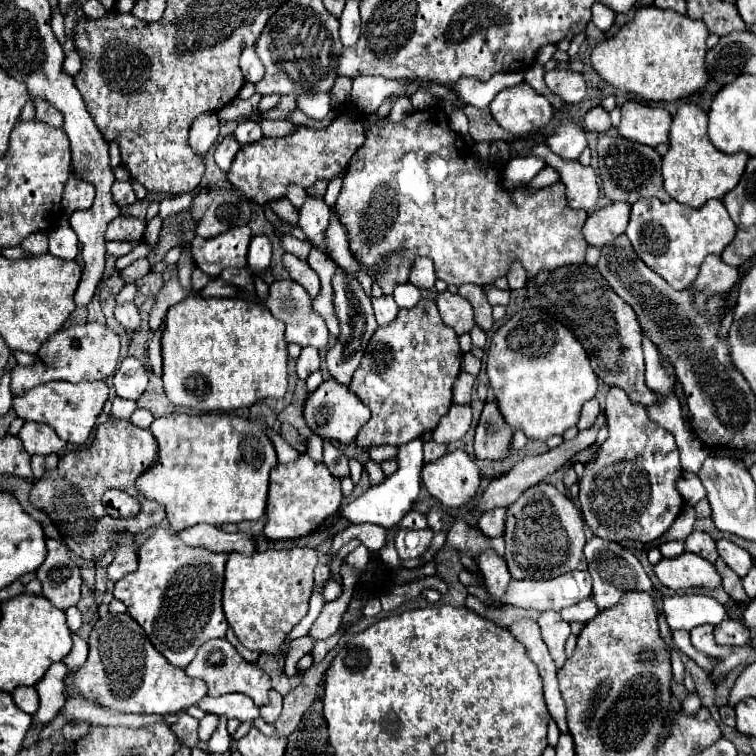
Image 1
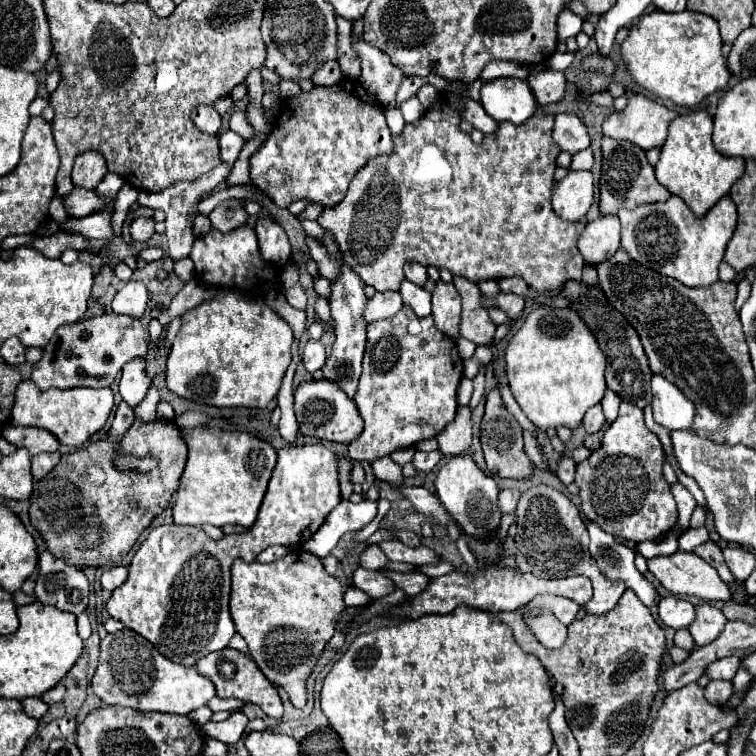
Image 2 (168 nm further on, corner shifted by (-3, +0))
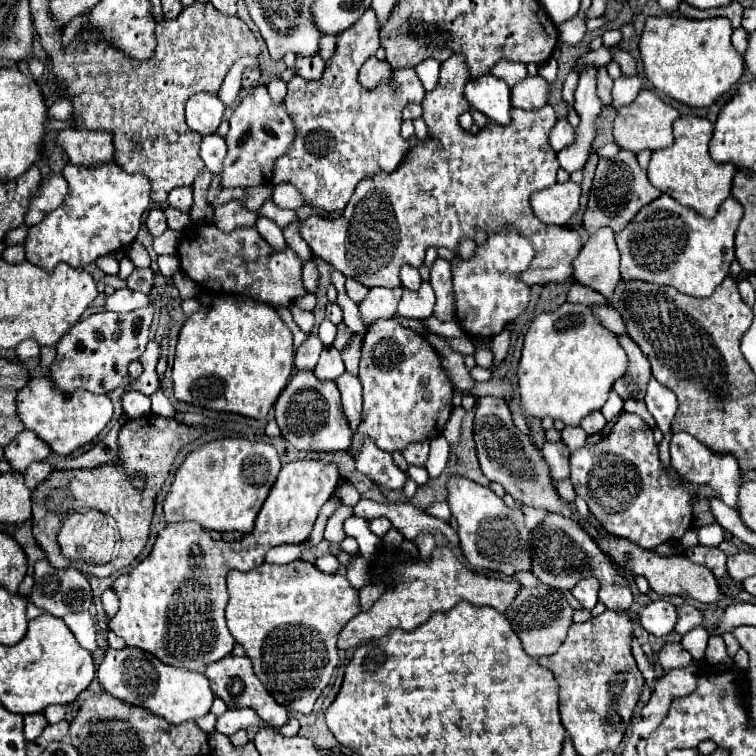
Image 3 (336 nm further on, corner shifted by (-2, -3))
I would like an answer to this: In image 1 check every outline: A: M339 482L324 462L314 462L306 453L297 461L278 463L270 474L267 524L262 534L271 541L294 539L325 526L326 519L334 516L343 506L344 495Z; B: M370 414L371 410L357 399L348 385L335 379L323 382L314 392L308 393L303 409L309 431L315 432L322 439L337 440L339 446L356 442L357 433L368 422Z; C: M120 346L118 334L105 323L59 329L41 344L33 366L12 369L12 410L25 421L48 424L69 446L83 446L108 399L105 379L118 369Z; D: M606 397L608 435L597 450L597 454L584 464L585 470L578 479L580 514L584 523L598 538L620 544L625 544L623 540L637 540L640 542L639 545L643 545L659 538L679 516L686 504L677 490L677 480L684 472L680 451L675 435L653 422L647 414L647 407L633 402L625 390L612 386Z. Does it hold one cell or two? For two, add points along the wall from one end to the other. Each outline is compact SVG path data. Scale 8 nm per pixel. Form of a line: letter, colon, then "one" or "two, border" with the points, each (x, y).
A: one
B: one
C: two, border (104, 380), (71, 382), (52, 379), (14, 397)
D: one

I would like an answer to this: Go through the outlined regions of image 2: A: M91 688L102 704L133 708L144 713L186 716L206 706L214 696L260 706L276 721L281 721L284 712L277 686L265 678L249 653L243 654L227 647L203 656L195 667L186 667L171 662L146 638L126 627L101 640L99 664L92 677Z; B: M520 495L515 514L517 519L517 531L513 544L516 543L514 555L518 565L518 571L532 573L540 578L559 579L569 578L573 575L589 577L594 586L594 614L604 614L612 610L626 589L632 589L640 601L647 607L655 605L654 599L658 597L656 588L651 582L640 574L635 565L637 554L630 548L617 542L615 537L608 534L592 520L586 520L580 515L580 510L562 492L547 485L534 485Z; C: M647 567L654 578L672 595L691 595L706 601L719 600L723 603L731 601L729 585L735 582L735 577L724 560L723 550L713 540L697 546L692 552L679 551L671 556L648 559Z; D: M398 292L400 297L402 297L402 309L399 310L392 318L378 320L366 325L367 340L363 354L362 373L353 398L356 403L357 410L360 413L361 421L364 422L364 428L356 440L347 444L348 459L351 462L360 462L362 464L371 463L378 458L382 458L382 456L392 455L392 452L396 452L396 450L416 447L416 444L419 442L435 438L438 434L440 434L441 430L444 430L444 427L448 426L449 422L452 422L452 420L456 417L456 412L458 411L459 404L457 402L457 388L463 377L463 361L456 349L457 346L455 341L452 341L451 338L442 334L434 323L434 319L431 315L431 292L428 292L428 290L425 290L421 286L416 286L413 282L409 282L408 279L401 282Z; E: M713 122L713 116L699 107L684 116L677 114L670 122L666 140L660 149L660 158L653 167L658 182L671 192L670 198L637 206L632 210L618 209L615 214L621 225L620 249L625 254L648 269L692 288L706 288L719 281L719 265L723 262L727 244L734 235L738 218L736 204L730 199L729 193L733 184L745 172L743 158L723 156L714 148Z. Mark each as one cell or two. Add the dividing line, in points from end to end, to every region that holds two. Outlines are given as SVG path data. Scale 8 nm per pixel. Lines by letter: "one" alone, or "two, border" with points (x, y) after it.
A: two, border (195, 667), (209, 679), (217, 695)
B: two, border (586, 520), (584, 522), (589, 537), (589, 554), (608, 578), (622, 581), (629, 588)
C: two, border (692, 551), (705, 560), (728, 585)
D: two, border (403, 305), (408, 305), (420, 317), (430, 315)
E: two, border (671, 195), (677, 195), (697, 216), (705, 214), (724, 195), (728, 196)

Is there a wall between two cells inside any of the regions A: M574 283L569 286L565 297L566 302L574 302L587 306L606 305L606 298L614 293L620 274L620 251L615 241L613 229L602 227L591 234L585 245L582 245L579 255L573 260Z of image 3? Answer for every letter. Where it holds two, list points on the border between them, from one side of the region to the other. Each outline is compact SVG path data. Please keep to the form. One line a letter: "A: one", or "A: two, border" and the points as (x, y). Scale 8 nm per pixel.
A: two, border (574, 282), (578, 281), (585, 284), (605, 296)

